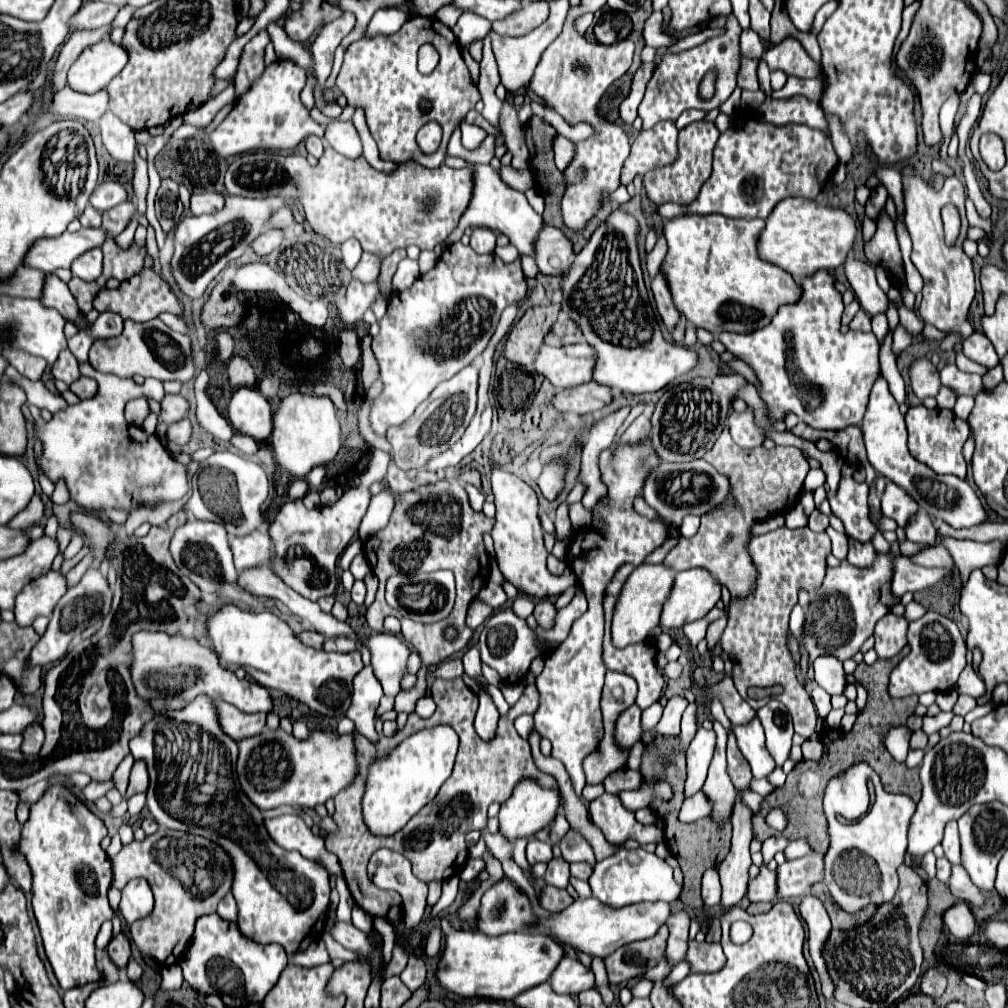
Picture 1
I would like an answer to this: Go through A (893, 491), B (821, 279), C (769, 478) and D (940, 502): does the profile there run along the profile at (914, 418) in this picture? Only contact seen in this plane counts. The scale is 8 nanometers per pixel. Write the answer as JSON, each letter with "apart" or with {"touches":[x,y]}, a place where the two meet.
{"A":"apart","B":"apart","C":"apart","D":{"touches":[920,460]}}

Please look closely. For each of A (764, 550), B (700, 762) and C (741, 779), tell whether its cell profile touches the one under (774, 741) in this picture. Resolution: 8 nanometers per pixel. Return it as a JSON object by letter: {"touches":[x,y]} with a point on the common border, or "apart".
{"A":{"touches":[789,712]},"B":"apart","C":"apart"}

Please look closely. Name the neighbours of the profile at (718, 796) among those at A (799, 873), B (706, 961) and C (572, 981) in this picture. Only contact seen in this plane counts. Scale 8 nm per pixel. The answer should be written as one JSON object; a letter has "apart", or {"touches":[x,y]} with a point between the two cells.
{"A":"apart","B":"apart","C":"apart"}

